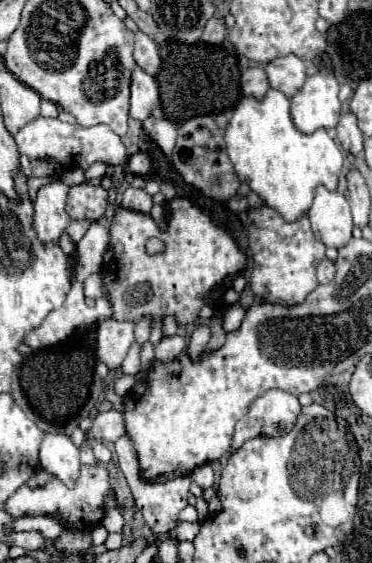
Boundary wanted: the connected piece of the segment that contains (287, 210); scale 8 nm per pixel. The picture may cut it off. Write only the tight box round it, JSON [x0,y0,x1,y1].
[225,89,343,221]

